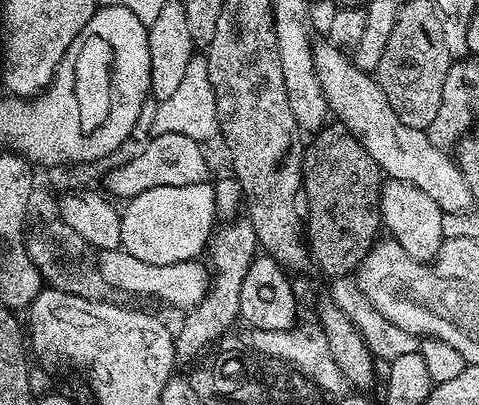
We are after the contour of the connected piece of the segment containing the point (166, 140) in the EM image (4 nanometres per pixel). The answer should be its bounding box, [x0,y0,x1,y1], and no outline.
[106,134,210,200]

